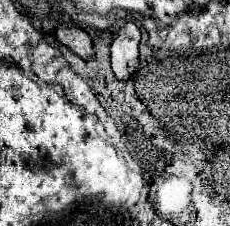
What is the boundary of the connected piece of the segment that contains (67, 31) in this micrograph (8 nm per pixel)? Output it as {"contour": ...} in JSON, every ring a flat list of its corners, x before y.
{"contour":[[60,24,56,28,56,38,70,48,74,54,78,54,82,60,90,60,94,56,92,50,92,38,88,36,88,32,84,32,82,28,74,28,74,26,66,26]]}

